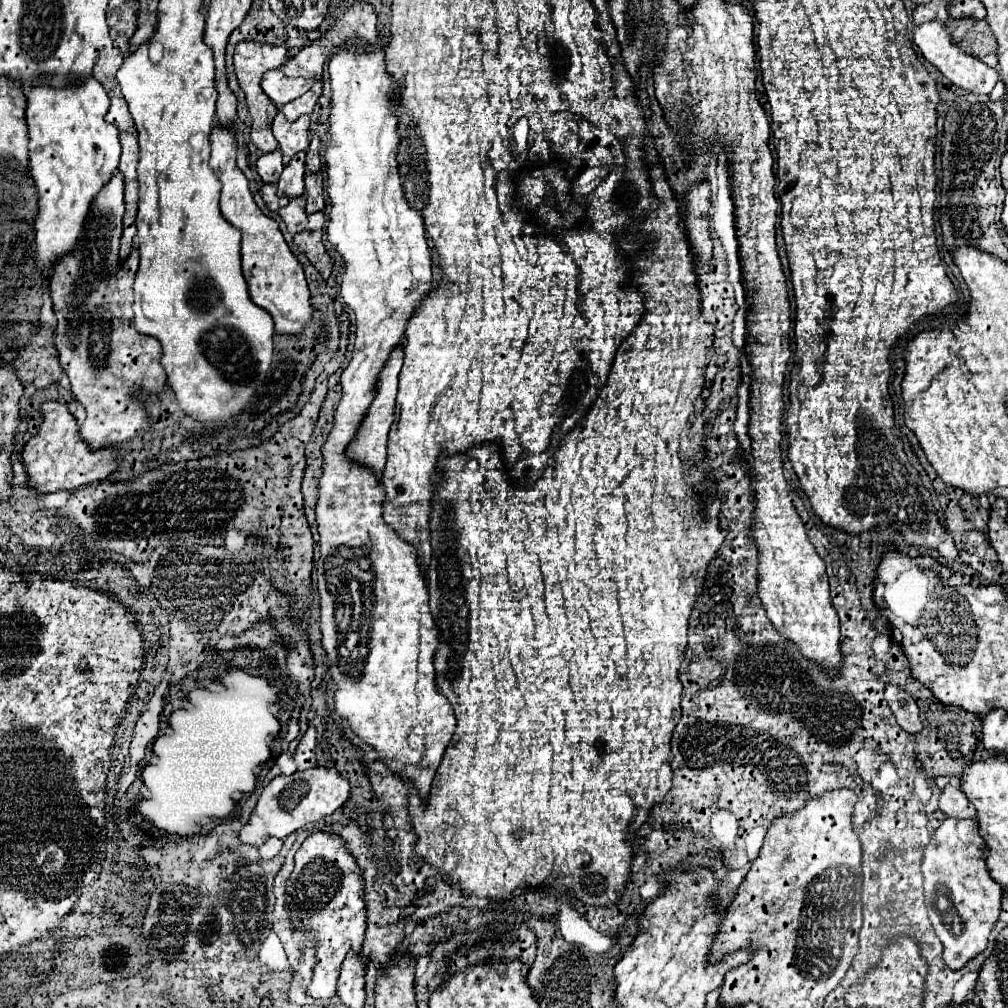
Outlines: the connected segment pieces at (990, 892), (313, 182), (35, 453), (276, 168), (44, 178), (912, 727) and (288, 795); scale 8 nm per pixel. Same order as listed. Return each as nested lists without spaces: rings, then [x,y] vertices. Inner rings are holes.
[[[945,818],[941,822],[941,826],[935,830],[935,834],[931,836],[931,842],[925,848],[923,854],[923,864],[921,864],[921,872],[923,872],[923,884],[929,896],[929,918],[931,924],[943,944],[943,962],[951,968],[951,970],[959,970],[967,964],[967,960],[971,960],[973,956],[977,956],[979,952],[983,952],[987,948],[987,938],[999,918],[1001,912],[1001,896],[1003,896],[1003,888],[999,884],[995,884],[995,880],[987,874],[987,864],[985,864],[985,852],[981,850],[981,842],[983,838],[979,836],[977,830],[977,820],[971,818]]]
[[[315,174],[305,176],[305,198],[307,198],[307,214],[319,212],[325,208],[325,190],[323,190],[323,178]]]
[[[43,402],[39,410],[43,414],[39,432],[25,444],[21,452],[23,464],[29,474],[29,482],[37,492],[47,494],[57,490],[75,490],[83,484],[101,482],[119,468],[113,456],[113,448],[99,448],[99,450],[87,448],[87,442],[81,438],[77,422],[69,414],[67,406],[59,402]]]
[[[279,150],[269,152],[269,154],[263,154],[257,160],[257,172],[259,172],[259,176],[261,176],[261,180],[265,184],[277,184],[281,170],[283,170],[283,164],[281,164]]]
[[[93,76],[87,78],[83,86],[65,86],[63,90],[51,90],[51,86],[33,86],[27,94],[25,118],[29,126],[29,168],[39,190],[39,216],[35,220],[35,262],[43,272],[51,270],[55,260],[69,254],[77,244],[95,194],[109,182],[119,166],[119,130],[115,124],[105,122],[109,104],[109,94],[103,90],[101,82],[95,82]]]
[[[887,686],[885,690],[885,700],[889,704],[889,708],[893,710],[899,726],[909,732],[909,734],[919,734],[921,732],[921,718],[919,718],[919,708],[915,704],[915,700],[903,692],[899,686]]]
[[[315,766],[311,770],[295,772],[289,776],[273,778],[257,798],[257,804],[251,812],[249,822],[241,828],[239,840],[243,844],[261,846],[267,838],[287,838],[291,832],[303,828],[305,824],[317,822],[337,808],[341,808],[349,798],[349,782],[335,768]]]

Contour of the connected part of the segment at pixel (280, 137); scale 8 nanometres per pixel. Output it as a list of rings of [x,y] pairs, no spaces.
[[[279,112],[273,118],[271,130],[279,142],[281,152],[283,152],[285,166],[291,162],[291,158],[297,152],[307,150],[307,146],[309,146],[309,116],[301,116],[295,122],[287,122],[287,118]]]

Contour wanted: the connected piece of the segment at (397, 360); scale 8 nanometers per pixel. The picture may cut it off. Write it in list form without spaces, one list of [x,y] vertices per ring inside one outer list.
[[[395,348],[395,352],[391,354],[391,358],[387,360],[387,366],[383,368],[379,382],[377,382],[377,396],[357,432],[357,436],[353,438],[353,442],[347,448],[347,456],[363,466],[369,466],[377,476],[381,476],[383,468],[385,468],[385,460],[387,460],[387,434],[389,428],[393,424],[393,412],[395,412],[395,396],[397,396],[397,376],[399,370],[403,366],[403,348]]]

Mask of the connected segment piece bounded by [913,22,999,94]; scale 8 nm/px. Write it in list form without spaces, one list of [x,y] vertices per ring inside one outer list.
[[[923,22],[919,26],[913,28],[913,42],[917,44],[917,48],[921,50],[923,58],[933,64],[935,68],[941,70],[941,74],[951,80],[955,86],[963,88],[963,90],[969,90],[969,92],[977,92],[977,94],[989,94],[995,86],[995,82],[999,80],[999,74],[997,70],[989,68],[987,64],[983,64],[981,60],[977,60],[975,56],[971,54],[965,54],[959,46],[953,44],[953,38],[951,38],[951,32],[947,28],[947,24],[941,24],[941,22]]]

